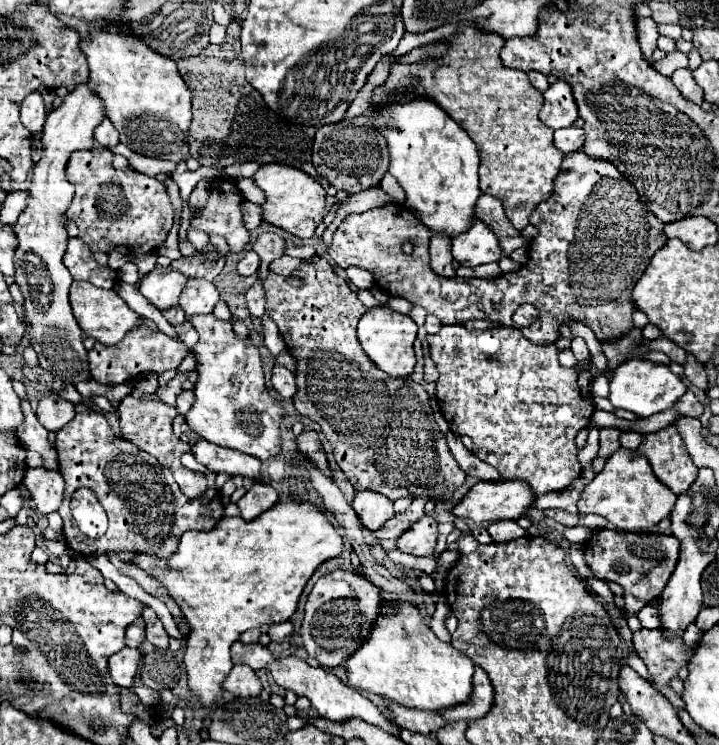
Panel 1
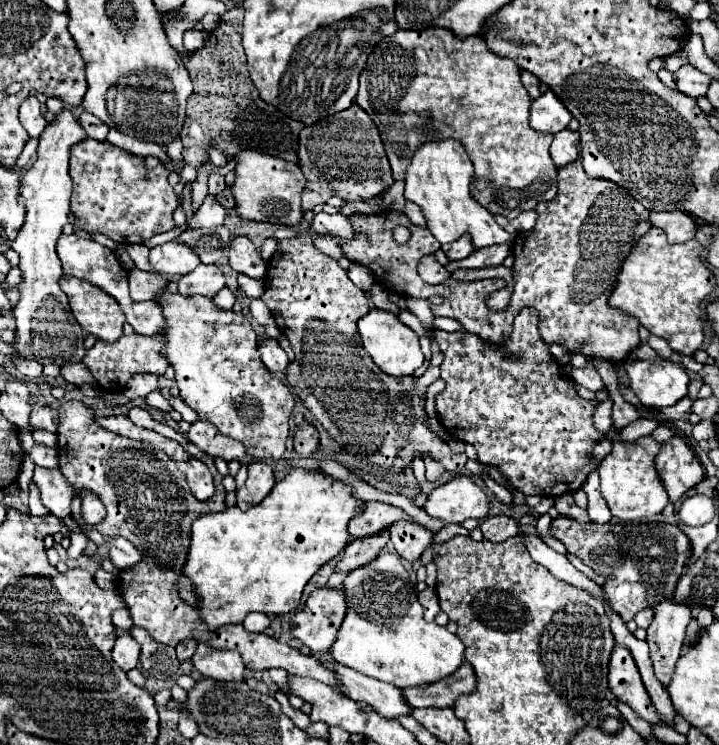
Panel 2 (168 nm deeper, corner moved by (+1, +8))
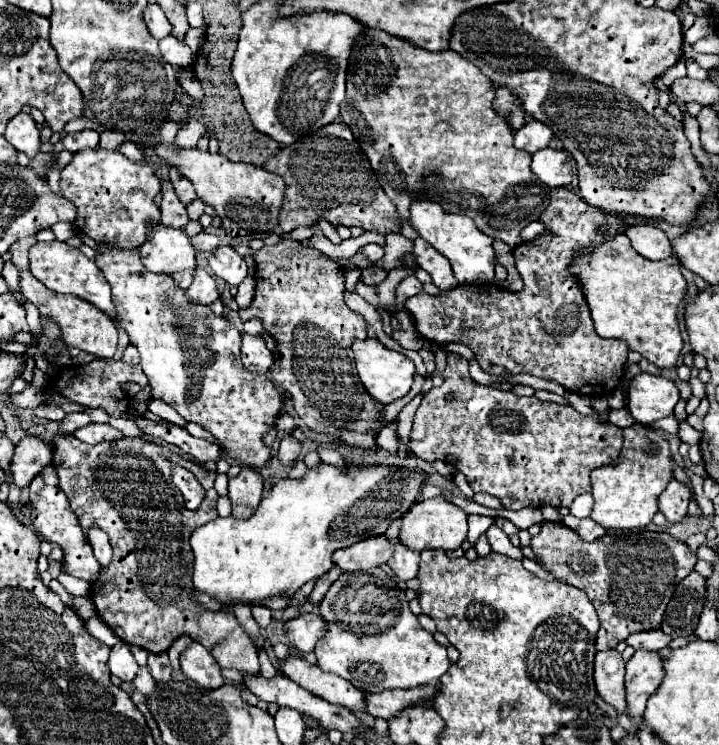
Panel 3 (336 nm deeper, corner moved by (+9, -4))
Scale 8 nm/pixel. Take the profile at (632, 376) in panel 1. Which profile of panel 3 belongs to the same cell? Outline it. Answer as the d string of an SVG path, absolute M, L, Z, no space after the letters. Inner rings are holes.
M639 374L629 382L627 408L639 424L651 426L657 420L671 416L677 402L679 390L665 376Z

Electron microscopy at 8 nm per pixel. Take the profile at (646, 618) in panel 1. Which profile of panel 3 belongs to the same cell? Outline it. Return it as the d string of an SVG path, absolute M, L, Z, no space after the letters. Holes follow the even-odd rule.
M653 630L653 632L637 632L633 636L629 636L629 640L625 640L629 646L633 646L635 650L661 650L671 642L671 636L665 636L661 630Z

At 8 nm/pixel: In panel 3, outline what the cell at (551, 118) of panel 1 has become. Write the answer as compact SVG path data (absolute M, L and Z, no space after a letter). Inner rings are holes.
M531 120L521 130L515 132L515 148L533 154L533 152L537 152L541 148L547 148L551 138L553 138L551 128L547 128L543 122Z

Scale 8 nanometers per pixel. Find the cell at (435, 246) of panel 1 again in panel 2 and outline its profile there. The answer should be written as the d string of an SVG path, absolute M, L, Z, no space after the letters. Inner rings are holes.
M427 254L427 256L421 258L421 262L419 262L419 274L429 284L441 284L443 280L447 280L451 276L447 272L447 268L437 262L435 254Z

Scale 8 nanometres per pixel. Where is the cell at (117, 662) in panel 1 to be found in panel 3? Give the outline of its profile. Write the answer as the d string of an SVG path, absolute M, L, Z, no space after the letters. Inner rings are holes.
M119 642L111 648L111 656L109 656L109 670L113 676L121 678L123 682L133 682L137 676L137 662L129 650L129 644Z

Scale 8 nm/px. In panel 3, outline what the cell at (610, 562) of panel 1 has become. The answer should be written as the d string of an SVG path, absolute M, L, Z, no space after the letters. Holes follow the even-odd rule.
M545 522L541 526L541 532L531 538L531 550L535 554L537 564L551 572L557 580L571 584L575 588L581 588L591 604L597 610L601 628L597 632L595 648L597 650L609 650L615 648L621 640L627 640L629 634L633 632L643 632L643 630L657 630L663 620L663 612L673 596L673 588L693 570L697 556L689 550L685 542L675 540L673 536L665 532L613 532L607 534L595 542L583 542L577 532L573 532L567 526L557 526L551 522Z

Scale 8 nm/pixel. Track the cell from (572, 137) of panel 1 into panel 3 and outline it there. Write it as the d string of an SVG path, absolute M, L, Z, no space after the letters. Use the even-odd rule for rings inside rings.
M543 148L541 152L535 152L531 162L531 170L549 188L571 186L573 168L575 168L573 156L565 150L553 150L553 148Z

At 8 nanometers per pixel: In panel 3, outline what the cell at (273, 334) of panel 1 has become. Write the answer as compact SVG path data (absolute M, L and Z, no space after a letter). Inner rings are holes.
M249 274L237 288L237 294L235 294L235 302L239 304L239 308L247 308L253 300L253 292L255 292L255 278Z

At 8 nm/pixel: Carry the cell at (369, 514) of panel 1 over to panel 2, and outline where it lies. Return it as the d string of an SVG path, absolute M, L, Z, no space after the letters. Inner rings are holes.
M365 502L363 512L349 522L349 534L355 538L371 536L383 528L389 528L393 522L401 518L405 518L405 512L393 504Z

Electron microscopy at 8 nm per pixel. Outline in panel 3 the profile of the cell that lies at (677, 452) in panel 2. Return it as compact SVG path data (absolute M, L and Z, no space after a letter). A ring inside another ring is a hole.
M671 480L665 492L659 496L659 510L669 522L681 522L687 516L687 506L691 500L691 490L681 482Z

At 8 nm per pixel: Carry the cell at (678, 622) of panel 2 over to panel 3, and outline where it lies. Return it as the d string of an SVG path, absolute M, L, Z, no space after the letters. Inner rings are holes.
M637 650L627 662L625 690L627 690L627 710L635 728L641 722L647 698L659 688L663 680L663 658L657 652Z

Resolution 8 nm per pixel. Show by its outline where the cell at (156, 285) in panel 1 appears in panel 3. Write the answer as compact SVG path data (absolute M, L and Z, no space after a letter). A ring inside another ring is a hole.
M161 222L155 224L139 250L143 264L153 272L173 274L195 268L195 248L181 228L169 228Z

